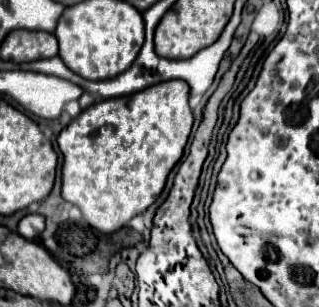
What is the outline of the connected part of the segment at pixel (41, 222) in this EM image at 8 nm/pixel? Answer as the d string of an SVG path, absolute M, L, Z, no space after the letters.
M27 214L25 218L21 218L19 228L17 228L17 232L27 240L39 238L43 230L45 230L45 218L41 214Z

